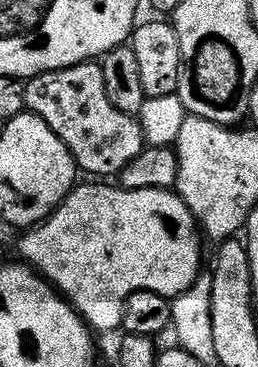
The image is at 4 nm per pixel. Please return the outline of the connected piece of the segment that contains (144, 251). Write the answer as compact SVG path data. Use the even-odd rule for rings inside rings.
M119 184L80 185L73 185L70 193L43 222L21 233L24 235L20 238L19 257L40 277L52 283L93 331L112 330L120 326L124 301L130 292L149 290L165 296L177 296L197 281L202 238L195 216L177 193L158 188L125 190Z

